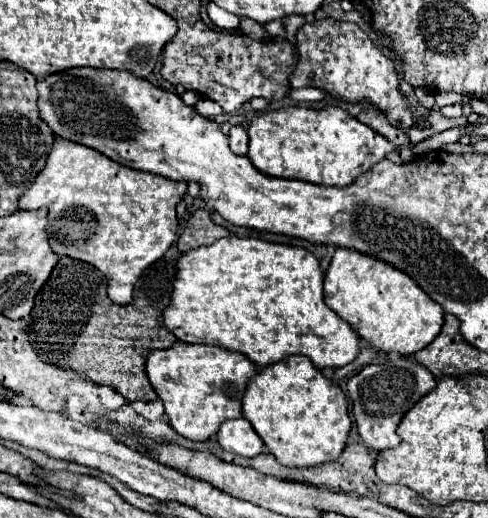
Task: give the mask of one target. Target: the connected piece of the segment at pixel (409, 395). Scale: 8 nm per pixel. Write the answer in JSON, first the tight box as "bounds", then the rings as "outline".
{"bounds":[347,358,437,452],"outline":[[[399,358],[389,364],[371,364],[371,366],[365,366],[359,374],[351,376],[347,382],[347,394],[353,402],[357,432],[365,442],[365,446],[373,452],[399,446],[401,440],[395,434],[395,430],[401,418],[435,386],[437,386],[437,380],[431,376],[431,372],[419,362],[409,358]]]}

